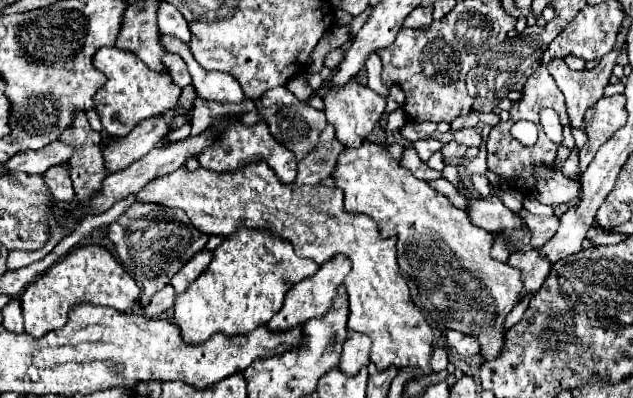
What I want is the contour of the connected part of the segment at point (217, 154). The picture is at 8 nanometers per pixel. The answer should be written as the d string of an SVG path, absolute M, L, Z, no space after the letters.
M258 122L252 128L246 128L242 124L234 124L234 126L230 124L224 130L224 134L220 134L220 142L216 140L214 146L206 148L198 156L198 162L200 162L202 168L214 170L214 172L232 172L232 170L238 170L238 168L242 168L246 164L266 162L276 172L276 176L280 178L280 182L292 184L296 180L296 158L294 158L294 154L272 138L266 122Z

